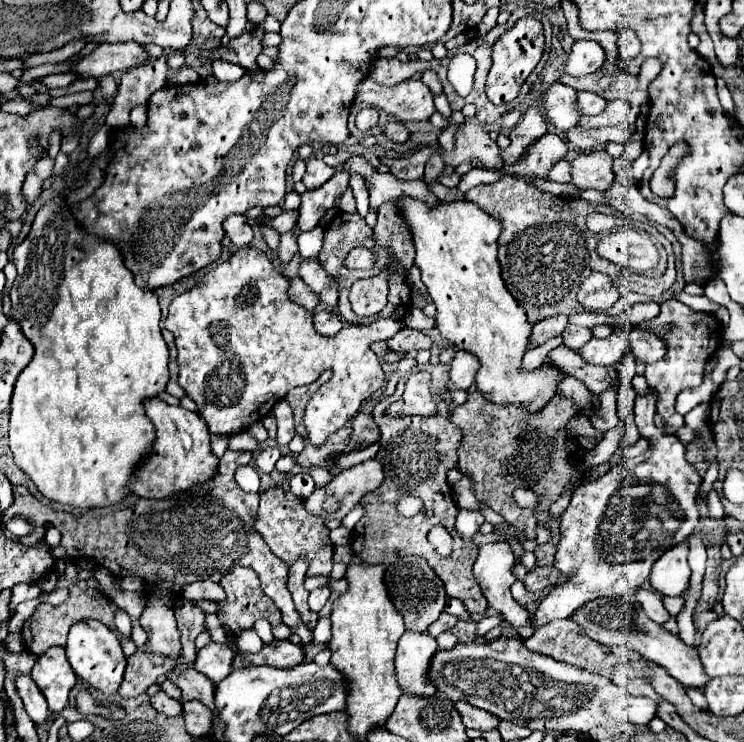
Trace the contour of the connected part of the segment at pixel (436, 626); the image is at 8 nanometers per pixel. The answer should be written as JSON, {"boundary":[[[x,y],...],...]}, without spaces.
{"boundary":[[[441,613],[439,615],[439,619],[435,621],[435,623],[431,623],[431,627],[427,629],[427,633],[431,635],[431,637],[437,637],[439,633],[443,633],[443,631],[447,631],[447,629],[451,629],[453,625],[457,623],[457,617],[453,617],[453,615],[449,615],[449,613]]]}

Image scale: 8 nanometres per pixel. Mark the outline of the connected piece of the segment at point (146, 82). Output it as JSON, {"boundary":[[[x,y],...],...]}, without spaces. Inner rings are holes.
{"boundary":[[[163,49],[159,59],[137,67],[135,71],[127,71],[119,83],[119,91],[107,115],[109,127],[127,127],[129,111],[137,105],[147,105],[151,95],[167,85],[167,57],[173,49]]]}

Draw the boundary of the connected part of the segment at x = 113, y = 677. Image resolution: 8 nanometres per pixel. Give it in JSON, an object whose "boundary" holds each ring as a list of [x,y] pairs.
{"boundary":[[[87,619],[87,621],[75,623],[75,627],[71,627],[71,631],[69,631],[65,651],[67,651],[67,659],[69,659],[75,675],[81,681],[85,681],[89,687],[93,687],[97,693],[101,693],[105,697],[117,693],[117,689],[123,681],[123,671],[125,671],[127,661],[125,661],[117,635],[107,625],[103,625],[97,619]]]}

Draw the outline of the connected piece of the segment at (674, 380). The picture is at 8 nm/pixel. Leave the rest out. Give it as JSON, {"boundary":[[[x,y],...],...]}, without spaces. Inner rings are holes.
{"boundary":[[[669,299],[669,301],[661,303],[661,313],[655,319],[645,319],[639,325],[631,325],[629,329],[647,331],[651,335],[657,335],[663,343],[667,343],[665,357],[653,365],[647,365],[645,379],[647,379],[647,385],[655,387],[655,391],[659,395],[657,413],[661,417],[669,417],[675,413],[675,397],[679,395],[679,391],[689,389],[689,387],[693,389],[703,383],[705,363],[713,357],[715,349],[721,343],[719,323],[709,313],[693,311],[691,307],[683,305],[681,301]]]}

